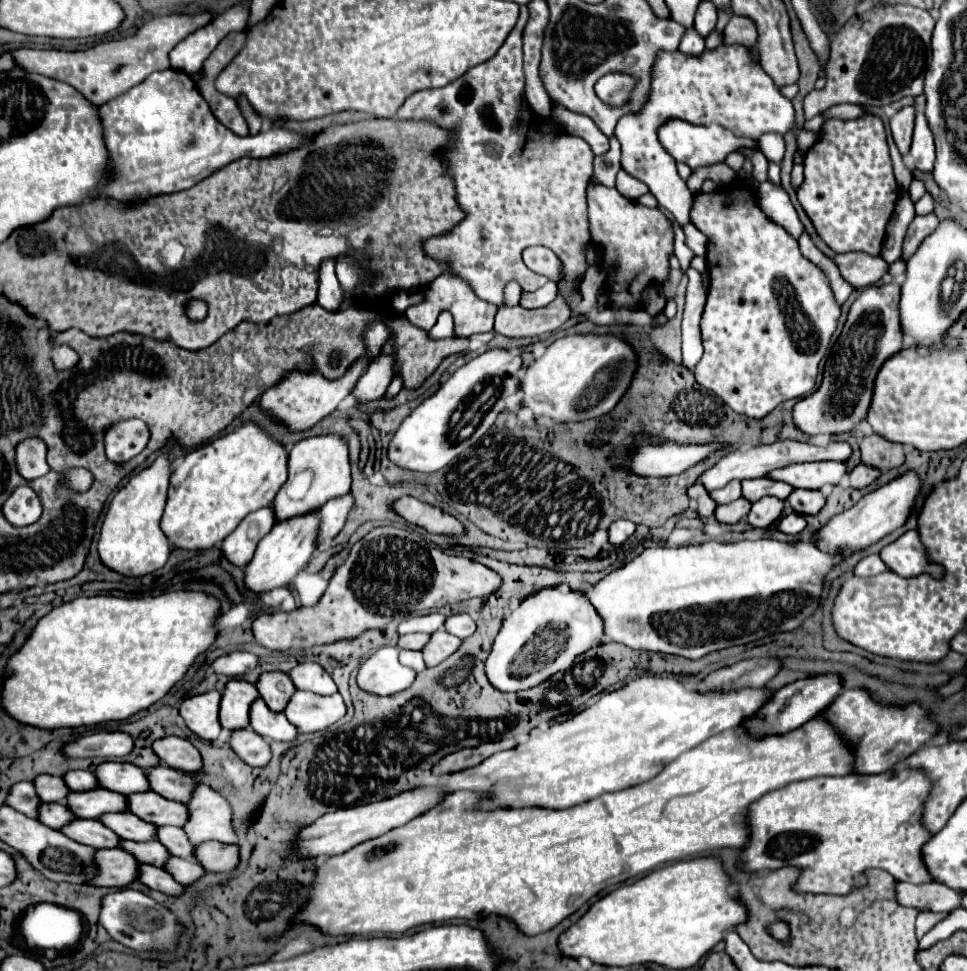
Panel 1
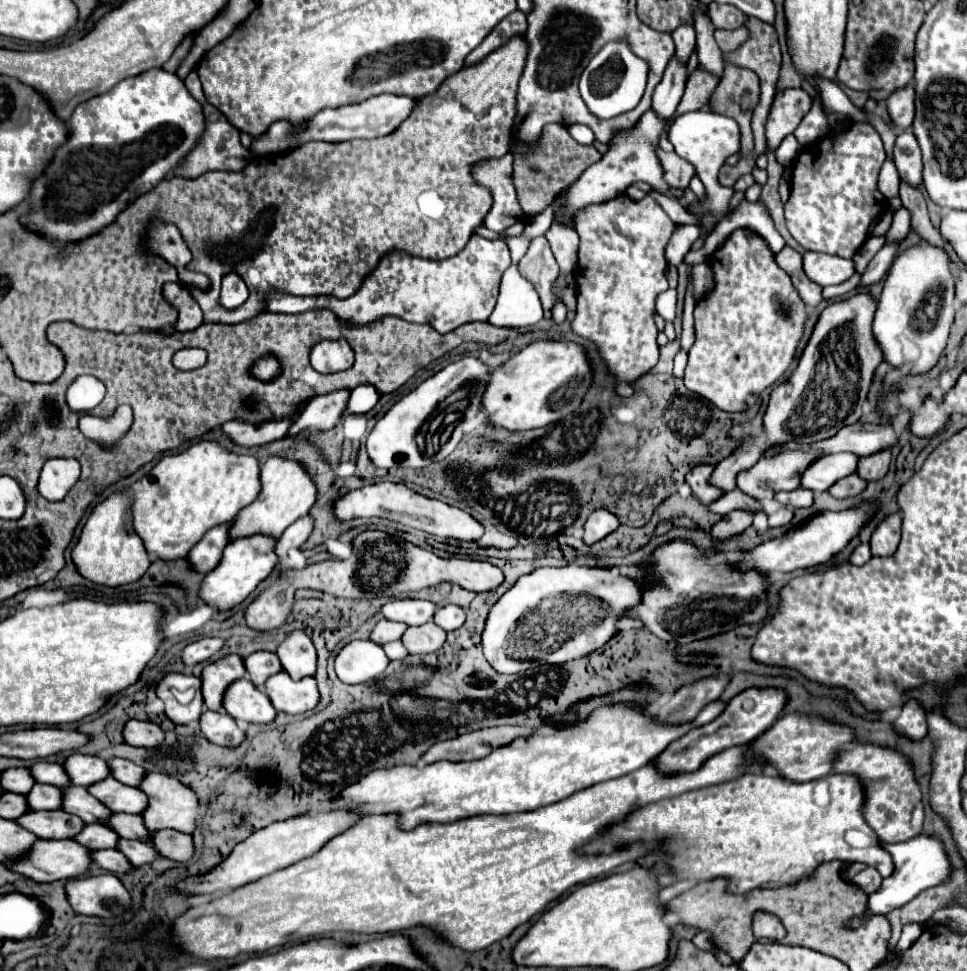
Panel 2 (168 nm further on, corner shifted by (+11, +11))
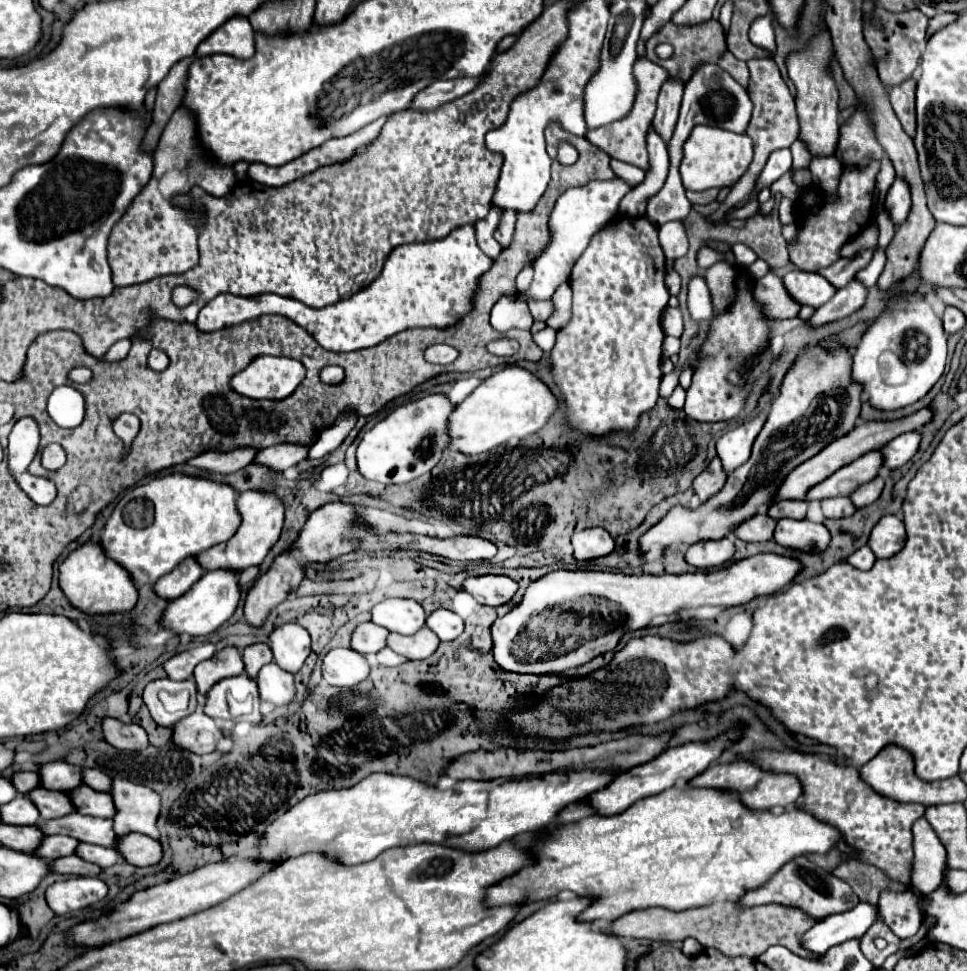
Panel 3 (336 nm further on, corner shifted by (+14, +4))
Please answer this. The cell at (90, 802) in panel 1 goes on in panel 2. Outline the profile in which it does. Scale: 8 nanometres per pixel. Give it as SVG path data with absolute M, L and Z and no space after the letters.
M37 783L37 785L29 791L27 801L29 801L29 809L31 809L31 811L61 809L61 787Z

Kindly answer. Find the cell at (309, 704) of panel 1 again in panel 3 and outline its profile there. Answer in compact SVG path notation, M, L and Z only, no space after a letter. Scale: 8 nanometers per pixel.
M270 662L262 666L258 672L258 690L262 700L270 700L276 706L284 706L294 698L294 678L290 672L278 668L278 664Z

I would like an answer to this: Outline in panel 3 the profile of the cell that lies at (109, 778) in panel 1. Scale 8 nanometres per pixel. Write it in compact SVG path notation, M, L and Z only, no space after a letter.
M64 760L42 764L38 770L38 776L40 776L42 788L52 788L60 792L68 792L82 784L82 768L68 764Z

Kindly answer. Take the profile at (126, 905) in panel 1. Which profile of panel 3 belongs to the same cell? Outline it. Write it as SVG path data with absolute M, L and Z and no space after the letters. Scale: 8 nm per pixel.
M78 876L46 888L46 902L54 914L82 910L108 894L108 886L98 876Z

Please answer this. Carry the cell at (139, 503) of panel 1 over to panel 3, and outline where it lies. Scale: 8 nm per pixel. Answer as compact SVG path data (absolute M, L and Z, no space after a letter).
M98 542L82 544L74 552L70 552L68 558L60 564L58 572L60 572L58 584L64 592L64 596L68 598L72 608L76 608L84 614L106 616L106 614L128 612L134 608L134 604L138 600L138 590L132 584L130 574L120 564L106 558L106 554L102 554L102 548L98 546Z

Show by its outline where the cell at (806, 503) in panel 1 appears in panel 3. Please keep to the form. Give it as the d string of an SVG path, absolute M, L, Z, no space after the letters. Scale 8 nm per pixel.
M780 500L768 508L768 516L774 520L782 520L782 518L802 520L806 516L806 508L808 508L806 500Z

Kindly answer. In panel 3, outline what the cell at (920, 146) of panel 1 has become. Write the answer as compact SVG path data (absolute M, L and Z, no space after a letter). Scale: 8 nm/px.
M896 178L896 182L892 184L892 188L886 196L886 202L884 202L884 208L896 226L900 226L906 220L906 216L910 212L910 204L912 202L910 202L908 184L902 182L902 178Z

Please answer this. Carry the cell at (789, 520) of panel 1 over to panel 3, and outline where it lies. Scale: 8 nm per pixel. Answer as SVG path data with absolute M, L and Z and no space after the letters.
M784 518L778 520L774 540L784 548L822 554L830 544L830 532L824 524L814 524L808 518L804 520Z

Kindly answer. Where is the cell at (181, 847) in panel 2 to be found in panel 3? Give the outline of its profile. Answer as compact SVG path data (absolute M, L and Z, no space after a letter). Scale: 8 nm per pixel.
M126 834L120 836L118 852L122 852L124 860L132 866L152 866L162 858L162 848L158 840L144 834Z

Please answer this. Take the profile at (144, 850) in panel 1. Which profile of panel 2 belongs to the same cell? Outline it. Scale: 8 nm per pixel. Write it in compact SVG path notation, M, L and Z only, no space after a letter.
M95 823L95 825L85 825L85 829L75 837L75 841L79 841L81 845L97 851L97 849L113 849L117 847L121 837L117 837L117 833L113 833L113 829L109 829L107 825Z

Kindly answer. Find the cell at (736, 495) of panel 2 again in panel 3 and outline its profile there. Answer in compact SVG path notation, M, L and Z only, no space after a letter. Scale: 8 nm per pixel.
M756 514L750 520L746 520L740 526L736 526L736 530L732 532L732 536L740 538L744 542L758 544L758 542L772 540L774 528L776 528L776 522L768 514Z

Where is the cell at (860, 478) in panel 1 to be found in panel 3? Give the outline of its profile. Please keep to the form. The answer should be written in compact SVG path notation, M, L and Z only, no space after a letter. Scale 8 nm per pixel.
M826 498L822 502L822 512L824 518L846 518L852 516L856 512L856 508L852 506L850 498Z

